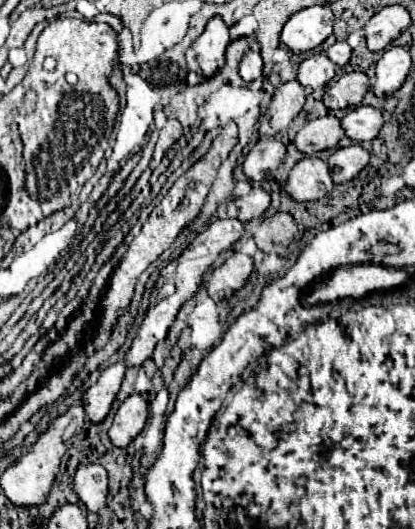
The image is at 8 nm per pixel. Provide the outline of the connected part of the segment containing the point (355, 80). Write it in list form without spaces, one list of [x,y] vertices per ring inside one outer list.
[[[344,73],[338,81],[330,83],[324,93],[324,105],[328,109],[346,109],[356,107],[362,97],[368,93],[370,81],[366,73]]]

